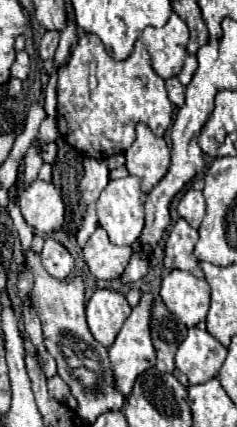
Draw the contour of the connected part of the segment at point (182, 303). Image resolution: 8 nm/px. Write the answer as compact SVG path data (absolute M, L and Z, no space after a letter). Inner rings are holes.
M172 271L162 279L160 297L168 311L186 327L194 327L206 319L210 307L210 285L188 271Z

